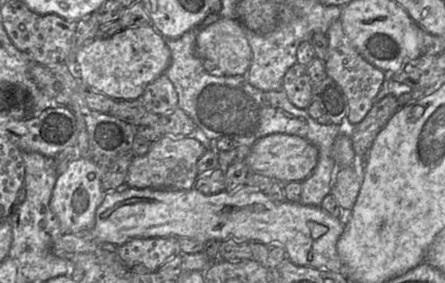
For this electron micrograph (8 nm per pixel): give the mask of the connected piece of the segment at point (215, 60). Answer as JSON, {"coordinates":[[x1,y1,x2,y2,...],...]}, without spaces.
{"coordinates":[[220,16,199,32,196,51,205,69,214,75,243,76,252,60,252,51,237,19]]}

